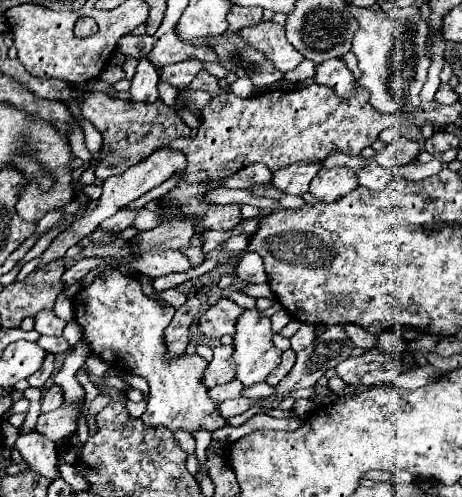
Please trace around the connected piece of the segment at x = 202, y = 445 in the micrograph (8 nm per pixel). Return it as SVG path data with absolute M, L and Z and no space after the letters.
M198 431L198 435L194 439L196 439L196 453L194 455L196 455L198 463L200 463L200 471L204 475L208 475L208 469L206 469L206 447L212 441L212 435L208 431Z

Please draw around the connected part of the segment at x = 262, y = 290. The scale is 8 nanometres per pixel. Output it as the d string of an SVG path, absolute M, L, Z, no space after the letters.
M262 283L262 285L246 285L242 291L244 291L246 295L250 295L250 297L266 297L266 299L274 299L274 293L272 293L272 289L270 289L268 283Z

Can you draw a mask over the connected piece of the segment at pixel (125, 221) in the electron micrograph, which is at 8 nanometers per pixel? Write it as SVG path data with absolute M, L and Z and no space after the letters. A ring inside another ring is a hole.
M132 211L132 213L116 213L108 221L104 221L100 227L104 229L104 233L124 231L124 229L128 229L132 225L132 221L134 221L136 215L138 215L138 211Z

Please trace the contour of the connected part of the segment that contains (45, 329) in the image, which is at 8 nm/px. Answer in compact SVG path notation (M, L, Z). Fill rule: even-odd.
M40 311L34 317L34 329L40 335L62 335L64 327L66 327L66 321L58 319L52 311Z

